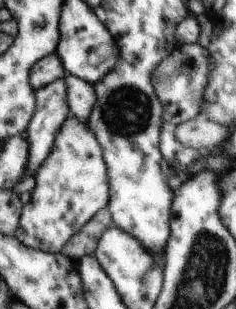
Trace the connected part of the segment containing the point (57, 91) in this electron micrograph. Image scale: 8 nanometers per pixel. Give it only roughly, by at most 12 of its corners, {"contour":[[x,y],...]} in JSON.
{"contour":[[64,77],[37,90],[24,179],[51,152],[70,108]]}

